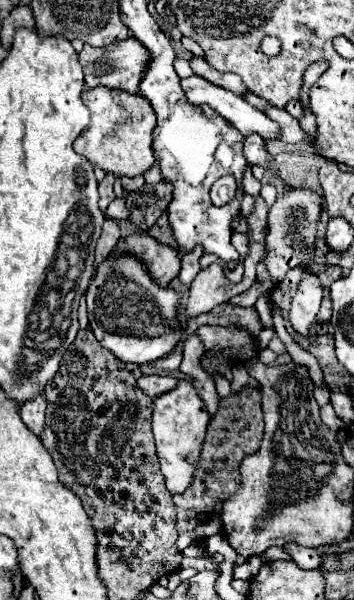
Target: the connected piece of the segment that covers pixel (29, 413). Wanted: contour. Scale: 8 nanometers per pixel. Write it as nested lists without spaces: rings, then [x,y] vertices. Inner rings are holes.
[[[44,393],[36,395],[34,399],[30,401],[24,401],[22,407],[20,407],[20,415],[22,415],[22,421],[36,433],[40,435],[40,429],[44,427],[44,411],[46,411],[46,397]]]

